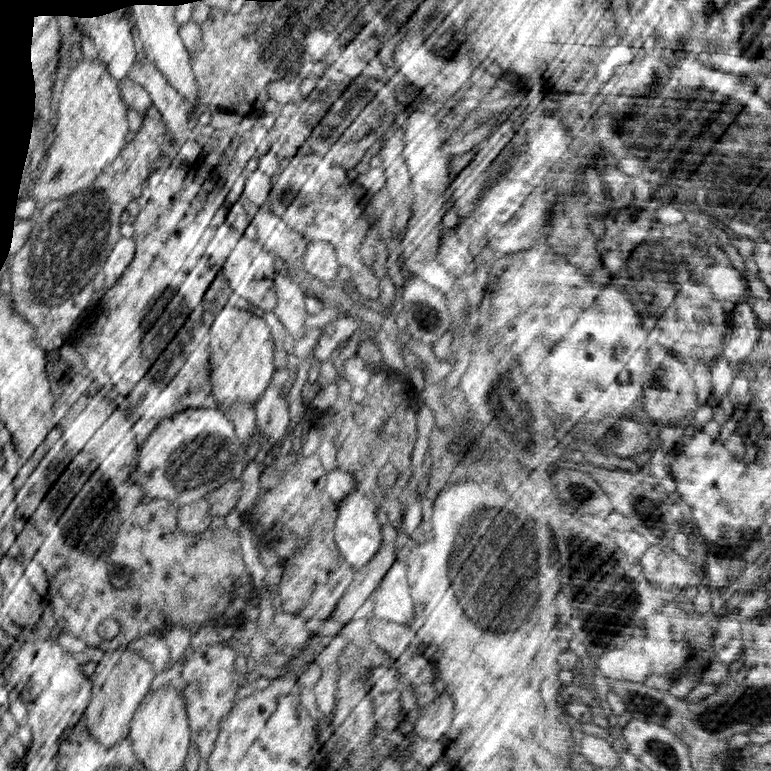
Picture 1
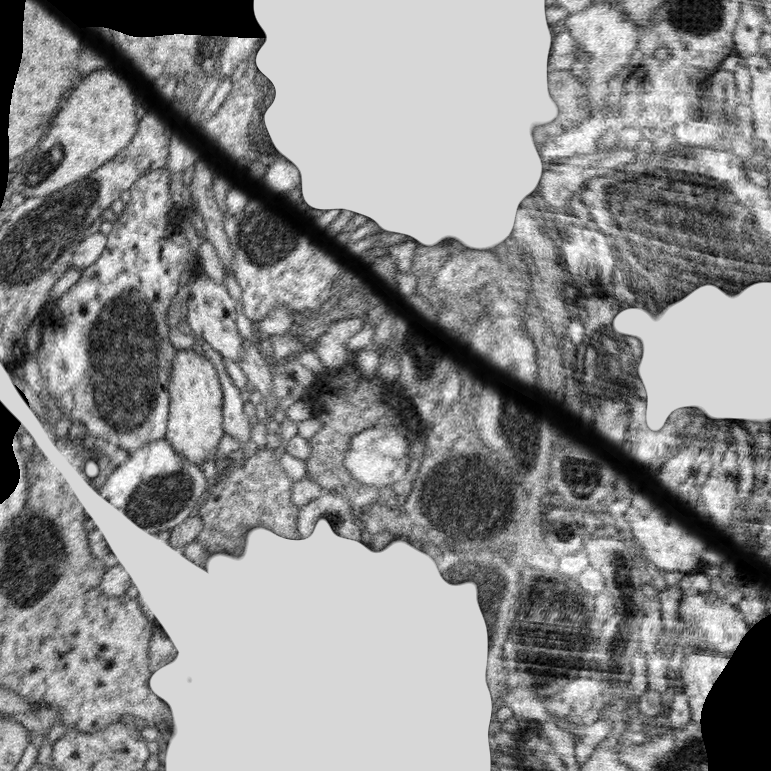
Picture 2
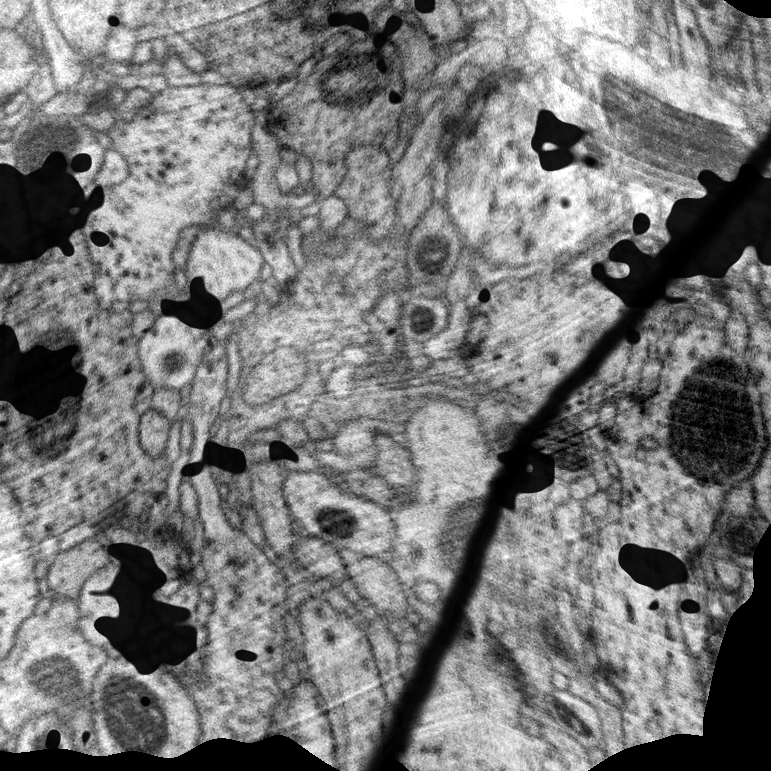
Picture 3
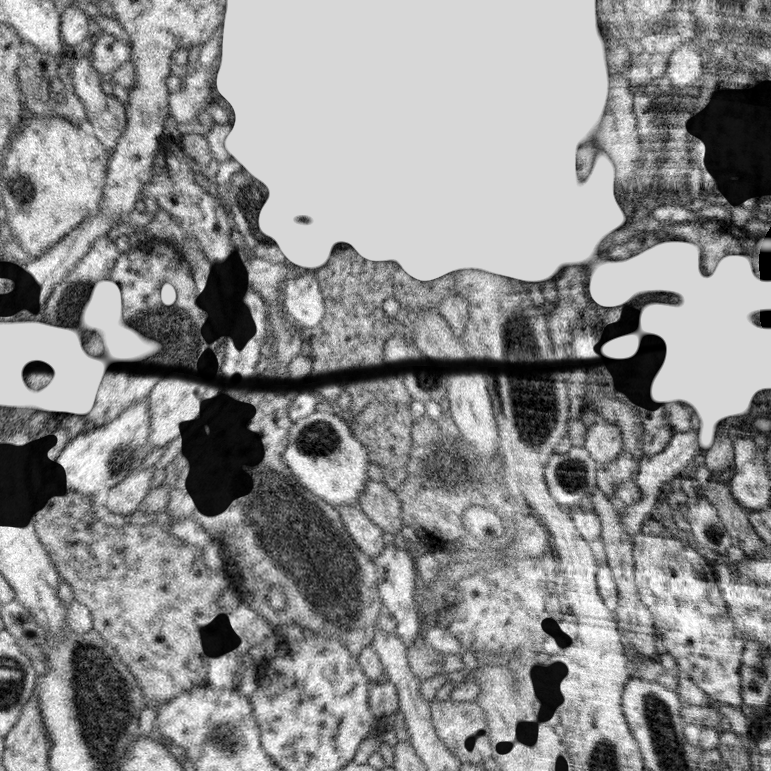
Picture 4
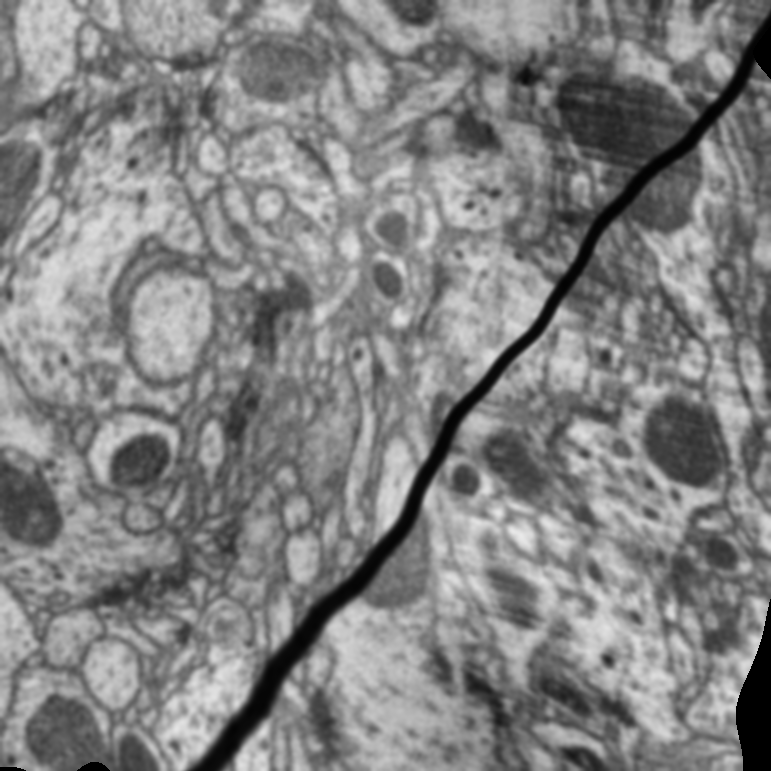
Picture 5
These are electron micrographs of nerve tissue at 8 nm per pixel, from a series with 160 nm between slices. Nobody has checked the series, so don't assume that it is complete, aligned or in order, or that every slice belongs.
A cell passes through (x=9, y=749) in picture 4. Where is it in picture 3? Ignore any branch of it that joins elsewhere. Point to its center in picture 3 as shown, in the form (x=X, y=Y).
(x=68, y=571)

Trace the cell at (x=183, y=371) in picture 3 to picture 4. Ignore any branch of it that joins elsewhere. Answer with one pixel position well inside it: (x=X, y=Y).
(x=108, y=456)

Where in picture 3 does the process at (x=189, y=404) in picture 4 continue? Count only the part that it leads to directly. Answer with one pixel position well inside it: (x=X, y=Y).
(x=223, y=261)

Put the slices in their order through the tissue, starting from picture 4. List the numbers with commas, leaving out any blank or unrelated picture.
4, 2, 1, 5, 3

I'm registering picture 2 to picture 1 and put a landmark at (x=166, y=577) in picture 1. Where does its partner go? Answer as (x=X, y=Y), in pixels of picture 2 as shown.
(x=71, y=632)

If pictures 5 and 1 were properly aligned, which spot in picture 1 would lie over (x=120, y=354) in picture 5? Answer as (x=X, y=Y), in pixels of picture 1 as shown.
(x=196, y=358)

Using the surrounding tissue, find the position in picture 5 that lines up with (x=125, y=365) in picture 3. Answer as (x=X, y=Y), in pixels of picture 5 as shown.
(x=83, y=468)

